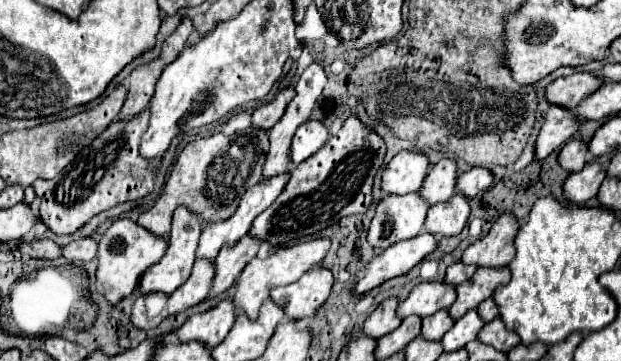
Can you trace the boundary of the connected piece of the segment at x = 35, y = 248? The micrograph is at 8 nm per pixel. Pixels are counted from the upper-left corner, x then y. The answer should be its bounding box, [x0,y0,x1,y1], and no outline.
[18,240,60,260]

